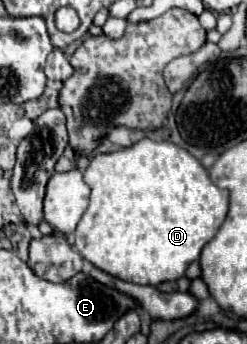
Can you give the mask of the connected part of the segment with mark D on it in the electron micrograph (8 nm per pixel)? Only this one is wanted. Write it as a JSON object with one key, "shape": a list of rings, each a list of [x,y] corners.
{"shape":[[[140,139],[132,147],[96,155],[84,171],[92,189],[90,205],[74,231],[78,253],[98,269],[136,285],[160,285],[184,277],[188,265],[200,257],[202,247],[216,235],[228,213],[228,191],[216,187],[202,163],[170,141]]]}

